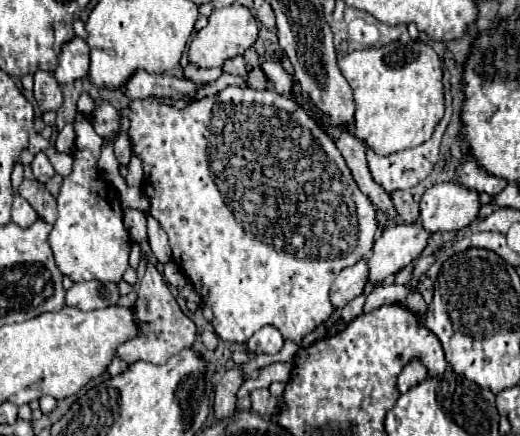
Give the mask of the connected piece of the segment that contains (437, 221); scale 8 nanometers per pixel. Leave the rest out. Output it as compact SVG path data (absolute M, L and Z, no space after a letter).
M455 181L439 183L439 185L433 185L431 189L427 189L421 199L421 225L425 229L429 229L431 233L461 231L461 229L467 229L479 217L479 209L481 209L481 201L479 201L479 193L475 189L461 187Z

